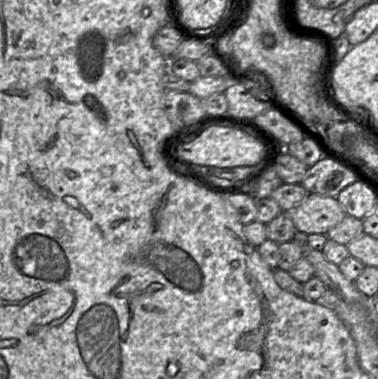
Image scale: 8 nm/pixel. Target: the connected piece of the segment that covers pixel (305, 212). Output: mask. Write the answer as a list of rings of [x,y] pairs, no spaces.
[[[308,194],[307,198],[289,212],[299,236],[327,234],[346,216],[336,197]]]

